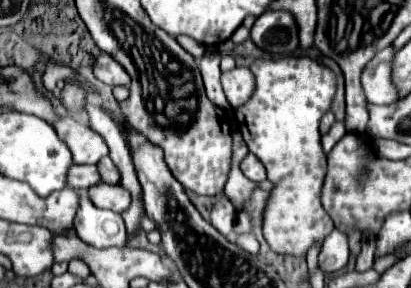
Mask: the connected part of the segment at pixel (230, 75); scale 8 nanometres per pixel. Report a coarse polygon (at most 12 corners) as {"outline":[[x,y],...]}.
{"outline":[[248,67],[224,71],[220,83],[232,107],[254,91]]}

